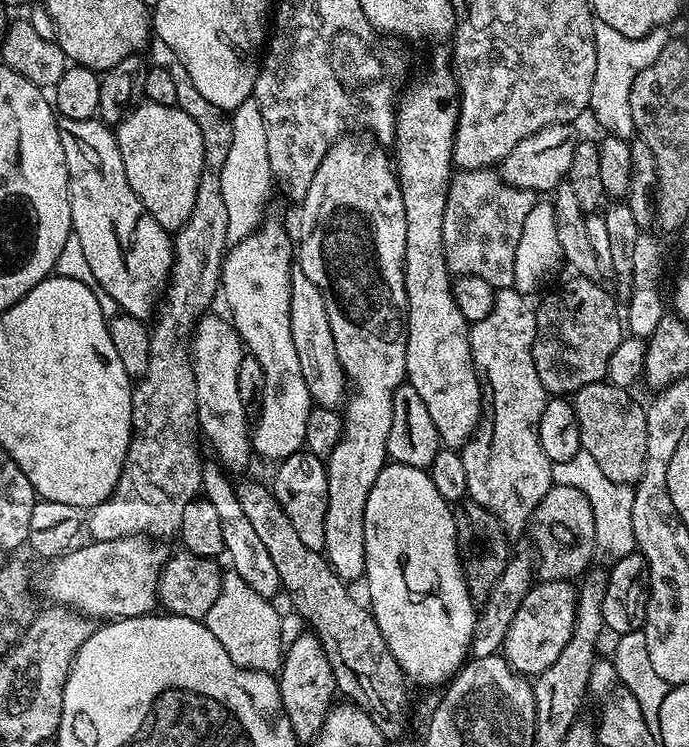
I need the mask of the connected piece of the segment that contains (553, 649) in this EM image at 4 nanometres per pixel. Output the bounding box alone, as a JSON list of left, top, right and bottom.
[502,580,577,678]

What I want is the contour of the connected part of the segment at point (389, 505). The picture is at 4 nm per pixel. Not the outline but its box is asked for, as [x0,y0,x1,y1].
[363,462,478,685]

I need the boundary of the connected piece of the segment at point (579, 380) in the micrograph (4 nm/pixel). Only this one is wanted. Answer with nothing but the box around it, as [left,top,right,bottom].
[534,275,622,397]

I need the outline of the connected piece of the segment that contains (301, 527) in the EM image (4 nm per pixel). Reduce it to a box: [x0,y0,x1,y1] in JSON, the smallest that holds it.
[270,450,328,552]

